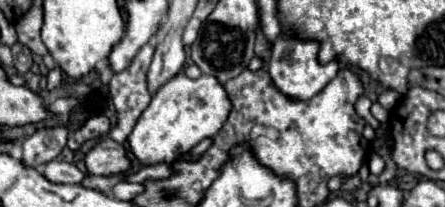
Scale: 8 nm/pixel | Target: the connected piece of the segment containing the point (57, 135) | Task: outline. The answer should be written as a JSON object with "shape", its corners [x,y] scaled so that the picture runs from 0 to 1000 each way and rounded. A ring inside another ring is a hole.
{"shape":[[[94,618],[49,686],[49,792],[63,812],[121,773],[148,705],[148,618]]]}

